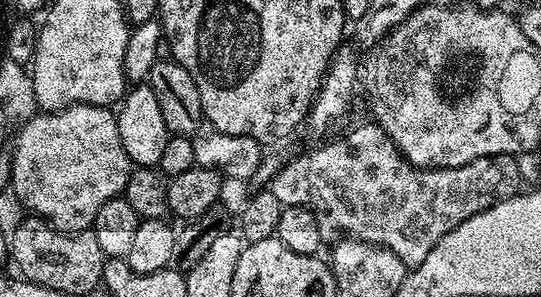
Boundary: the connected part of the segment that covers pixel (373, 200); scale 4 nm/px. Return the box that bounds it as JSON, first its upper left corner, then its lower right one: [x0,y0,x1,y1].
[270,123,522,267]

